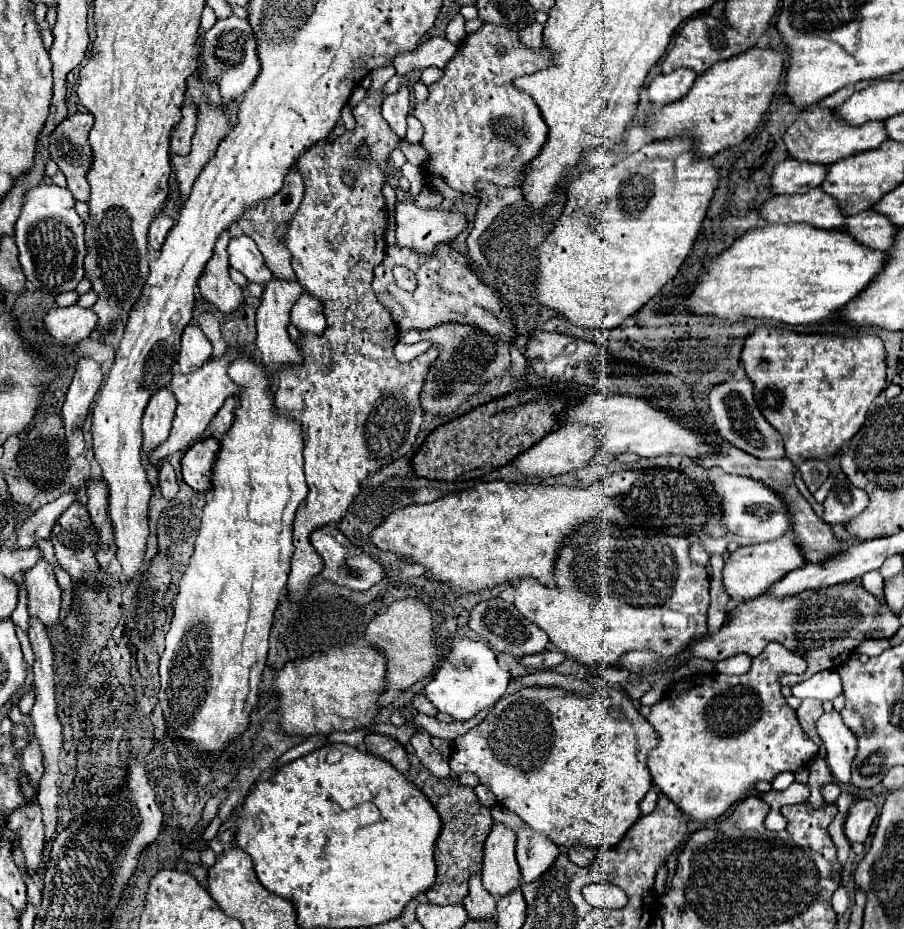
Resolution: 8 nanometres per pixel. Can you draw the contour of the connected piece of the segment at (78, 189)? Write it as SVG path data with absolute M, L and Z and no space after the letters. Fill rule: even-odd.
M73 113L67 119L63 119L55 131L49 135L49 153L51 159L59 165L59 171L67 177L67 185L73 191L77 201L89 201L89 183L87 183L87 173L93 163L93 151L89 145L89 131L93 125L93 115L91 113Z

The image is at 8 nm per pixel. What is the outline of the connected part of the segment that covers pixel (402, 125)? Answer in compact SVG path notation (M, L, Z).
M403 83L399 87L397 93L387 95L387 99L383 101L383 117L389 123L389 127L397 133L397 137L405 137L405 129L407 129L407 115L411 109L411 91L409 91L409 83Z

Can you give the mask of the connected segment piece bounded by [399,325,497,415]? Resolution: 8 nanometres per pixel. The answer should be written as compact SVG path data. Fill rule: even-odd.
M439 325L435 329L427 329L423 333L419 331L403 331L400 333L401 343L413 344L417 341L431 341L433 345L439 347L441 355L437 357L435 365L431 367L431 373L427 375L427 381L423 385L423 409L437 413L437 415L447 415L455 411L461 403L469 399L475 391L479 391L481 377L485 373L487 363L493 359L497 345L487 337L485 333L479 333L479 329L471 329L469 325Z

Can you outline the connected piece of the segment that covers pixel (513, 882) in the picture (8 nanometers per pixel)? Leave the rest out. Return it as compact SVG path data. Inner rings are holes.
M493 823L485 839L481 877L485 889L495 897L503 897L519 887L521 873L515 859L515 839L515 831L503 823Z

